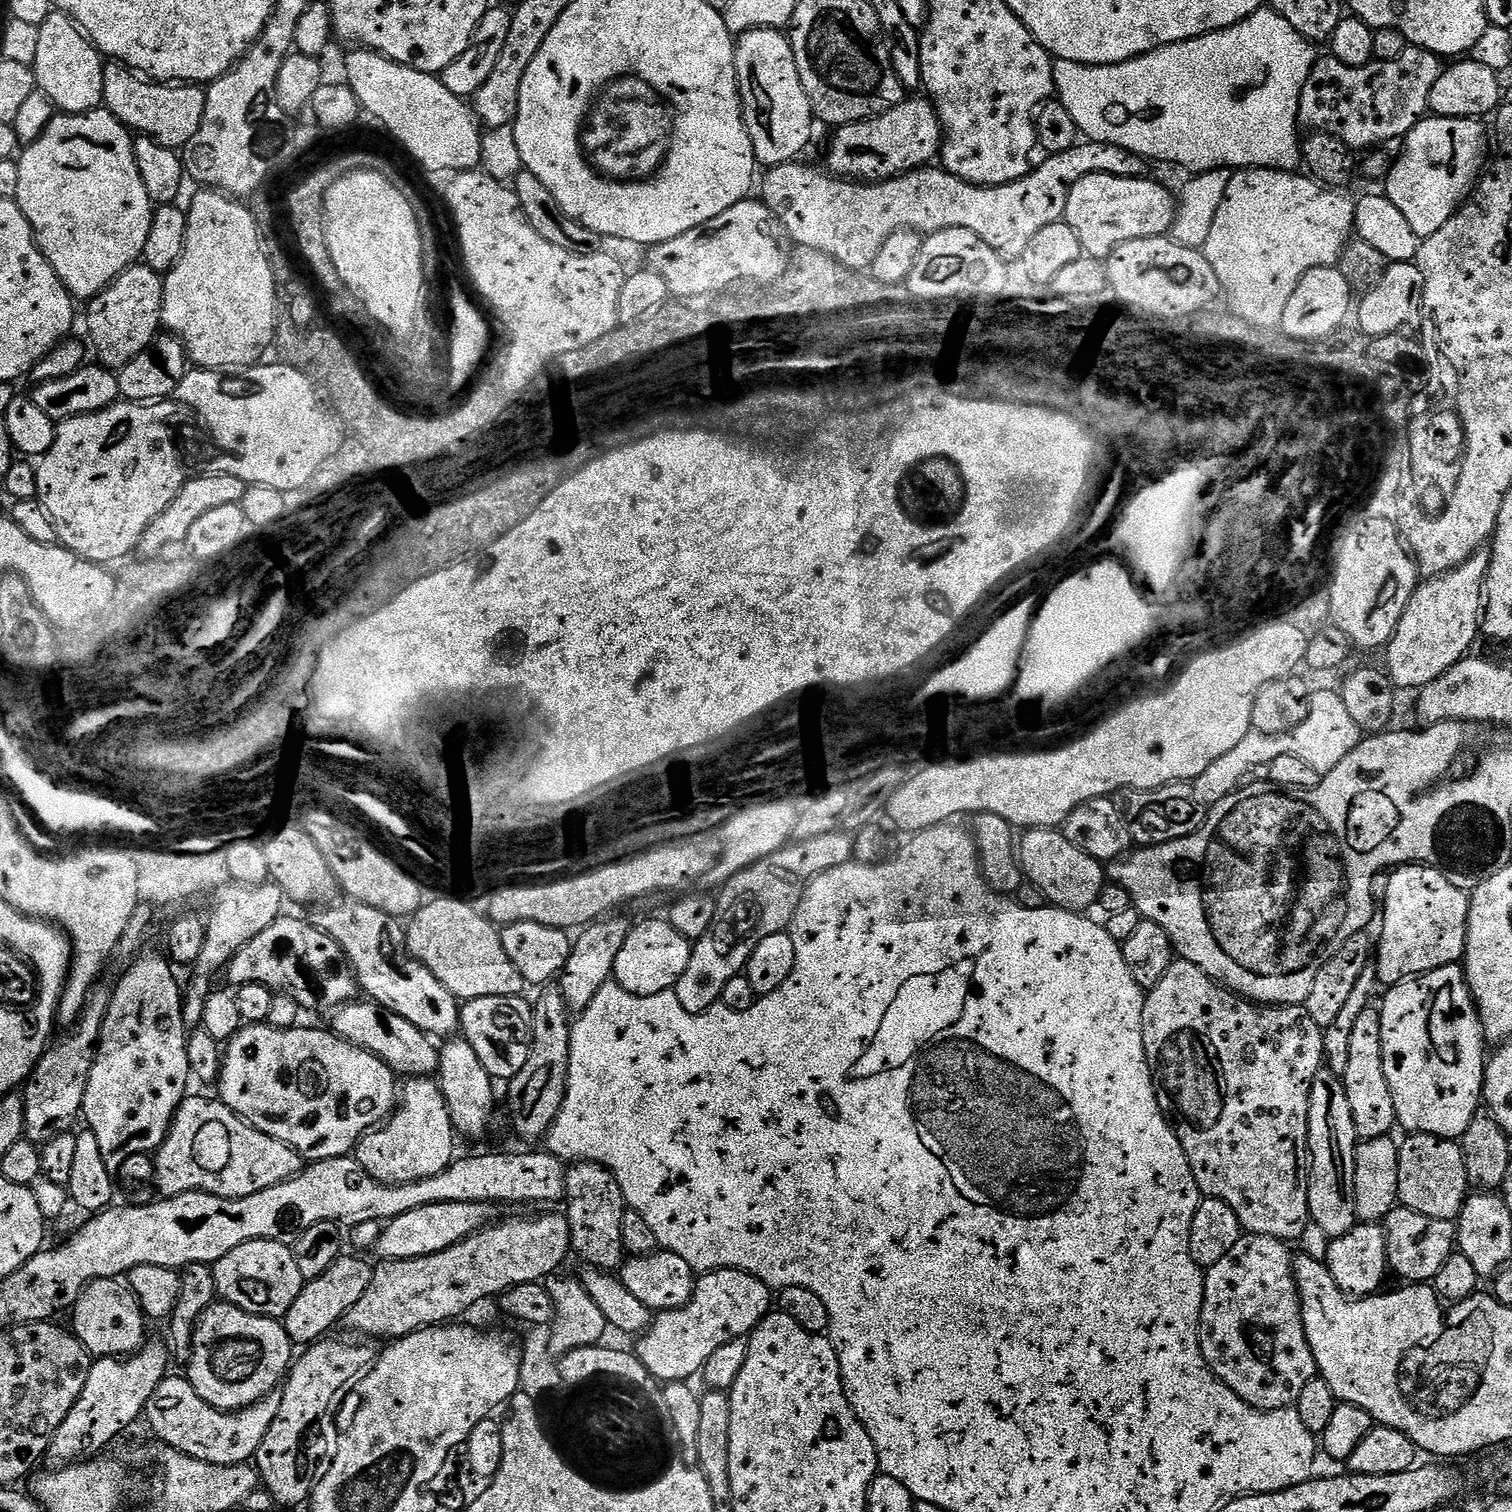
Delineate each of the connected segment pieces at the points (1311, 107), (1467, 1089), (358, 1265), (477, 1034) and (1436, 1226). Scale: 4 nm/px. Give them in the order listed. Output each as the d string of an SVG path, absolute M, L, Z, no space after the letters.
M1409 46L1402 54L1398 54L1398 58L1373 59L1366 66L1346 66L1346 62L1338 62L1338 58L1331 54L1321 55L1310 70L1310 78L1306 78L1306 86L1302 86L1299 127L1304 130L1308 128L1312 132L1334 134L1354 150L1376 150L1381 146L1388 146L1384 144L1407 136L1419 120L1429 115L1430 90L1434 90L1434 82L1438 82L1441 71L1441 57L1415 46Z
M1460 964L1442 966L1438 970L1430 970L1421 976L1412 976L1408 980L1393 984L1385 992L1388 993L1385 994L1384 1001L1379 1001L1378 1004L1382 1018L1382 1062L1386 1070L1386 1082L1390 1082L1390 1094L1394 1098L1396 1123L1401 1129L1404 1127L1405 1133L1408 1134L1421 1132L1422 1134L1437 1136L1443 1140L1459 1141L1460 1137L1466 1134L1466 1126L1470 1126L1470 1122L1474 1122L1476 1113L1481 1111L1484 1094L1484 1066L1486 1063L1486 1051L1484 1052L1486 1041L1482 1022L1476 1004L1472 1001L1472 995L1464 977L1464 969Z
M341 1254L330 1266L330 1270L326 1270L318 1278L307 1281L298 1298L294 1298L294 1306L286 1310L282 1323L293 1345L307 1346L316 1343L317 1340L325 1339L331 1333L328 1331L343 1321L350 1306L354 1306L354 1302L358 1302L358 1298L366 1294L366 1286L370 1286L373 1265L367 1264L359 1255L348 1255Z
M483 996L473 1000L465 1000L460 1006L460 1032L463 1039L474 1046L474 1054L478 1054L482 1066L497 1081L511 1081L513 1076L526 1066L526 1058L530 1058L532 1045L532 1004L524 996Z
M1403 1206L1393 1208L1382 1227L1386 1234L1389 1269L1397 1272L1404 1282L1435 1281L1438 1270L1442 1270L1442 1262L1446 1262L1456 1248L1456 1226L1453 1221L1430 1218Z

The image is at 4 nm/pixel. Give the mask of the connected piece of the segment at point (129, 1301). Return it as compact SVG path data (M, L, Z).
M119 1279L96 1280L93 1284L87 1284L71 1308L70 1316L71 1331L93 1358L131 1356L146 1343L146 1335L144 1336L146 1317L140 1311L140 1303L137 1302L135 1294L129 1290L127 1283Z

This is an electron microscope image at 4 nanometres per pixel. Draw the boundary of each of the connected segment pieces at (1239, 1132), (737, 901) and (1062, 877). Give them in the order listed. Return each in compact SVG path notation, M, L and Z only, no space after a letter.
M1173 959L1171 966L1162 974L1162 982L1158 982L1144 997L1142 1010L1142 1038L1144 1039L1144 1059L1152 1071L1154 1090L1158 1098L1158 1106L1162 1106L1164 1117L1168 1119L1176 1132L1178 1142L1182 1142L1182 1150L1186 1150L1186 1158L1190 1162L1190 1170L1194 1174L1196 1184L1207 1199L1221 1200L1238 1214L1238 1222L1245 1233L1254 1236L1269 1236L1275 1240L1293 1242L1310 1228L1310 1198L1308 1197L1308 1111L1310 1110L1310 1090L1314 1078L1322 1070L1324 1059L1324 1034L1316 1025L1314 1018L1299 1004L1278 1004L1265 1006L1217 984L1198 966L1188 960Z
M835 831L808 841L789 843L774 854L754 862L746 870L728 877L721 887L725 888L716 896L716 913L708 935L694 944L690 969L691 1011L705 1012L717 1003L722 990L726 990L726 982L747 969L754 946L758 946L762 938L770 938L770 934L778 934L791 925L804 889L816 873L834 870L852 859L853 837L849 833Z
M1030 828L1021 836L1024 836L1018 840L1021 873L1049 905L1081 914L1095 906L1106 885L1106 868L1101 861L1090 858L1086 850L1078 850L1074 842L1064 837L1063 831L1054 828Z

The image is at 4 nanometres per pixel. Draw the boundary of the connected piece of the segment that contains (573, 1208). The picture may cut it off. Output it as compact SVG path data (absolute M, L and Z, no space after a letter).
M589 1160L573 1163L566 1171L566 1215L570 1226L572 1252L584 1259L583 1263L589 1268L603 1268L605 1270L619 1269L626 1259L624 1243L622 1242L622 1218L626 1211L624 1195L609 1168L602 1164L595 1164Z

